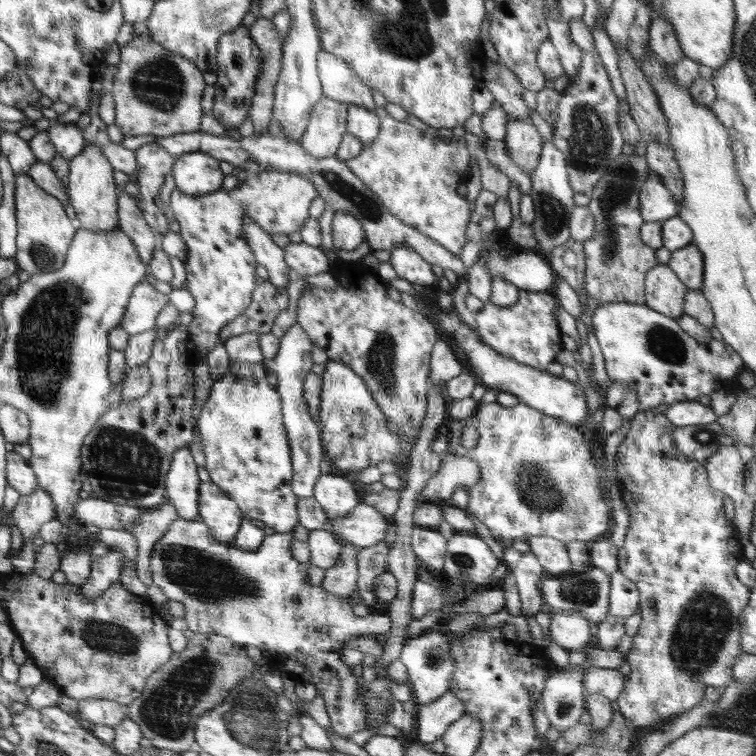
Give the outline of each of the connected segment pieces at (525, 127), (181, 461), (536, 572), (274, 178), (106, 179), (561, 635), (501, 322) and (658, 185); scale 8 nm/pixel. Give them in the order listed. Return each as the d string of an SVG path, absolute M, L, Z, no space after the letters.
M508 115L505 133L510 158L531 175L537 167L543 145L536 126L529 118L517 119Z
M182 448L174 452L173 461L167 473L165 480L166 485L166 500L172 503L177 510L178 516L186 520L186 522L194 522L199 515L199 476L191 451L189 448Z
M508 547L503 549L503 553L502 562L507 566L508 572L516 577L521 615L536 615L544 604L538 584L544 578L545 568L531 552L520 552Z
M289 172L260 173L248 178L233 190L220 189L204 196L190 196L177 189L170 196L168 208L174 212L176 222L180 225L179 235L184 239L187 248L185 258L186 284L196 305L191 312L193 318L186 330L196 348L202 347L210 351L219 342L219 332L240 316L251 303L256 284L256 259L243 231L243 214L247 214L264 232L273 234L292 234L298 232L309 217L309 206L318 198L318 191L313 182L299 174Z
M85 143L80 154L69 160L69 200L76 212L76 220L83 229L109 233L119 228L117 215L118 185L112 175L114 169L110 161L103 155L103 150L92 143Z
M580 612L551 614L551 623L547 632L552 643L569 652L593 644L590 622Z
M521 289L519 299L507 307L484 302L485 305L475 313L476 328L481 339L498 354L546 371L548 364L556 362L556 354L564 348L562 332L555 317L557 301L551 291L534 292Z
M649 169L649 177L639 193L640 212L644 222L665 221L678 213L674 195L664 187L661 176Z

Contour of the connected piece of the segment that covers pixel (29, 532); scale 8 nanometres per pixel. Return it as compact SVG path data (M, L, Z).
M39 487L32 493L21 496L14 510L10 513L9 520L16 522L16 527L21 532L22 545L32 542L40 532L43 524L56 518L55 504L51 494Z

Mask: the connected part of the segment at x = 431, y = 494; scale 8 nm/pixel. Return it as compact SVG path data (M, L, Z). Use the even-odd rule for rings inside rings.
M448 455L442 460L440 470L428 479L420 498L425 502L448 501L456 488L464 485L473 485L480 479L480 468L476 461L466 458Z

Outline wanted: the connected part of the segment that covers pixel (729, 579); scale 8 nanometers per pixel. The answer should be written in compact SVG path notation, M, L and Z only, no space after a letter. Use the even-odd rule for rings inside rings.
M656 410L639 411L631 419L630 430L624 441L620 444L617 453L617 472L622 500L624 500L630 516L630 526L627 528L624 546L618 551L618 571L634 582L638 587L640 595L639 611L641 622L637 634L632 637L632 647L628 654L625 655L625 660L630 665L630 669L632 669L632 674L624 682L624 688L617 698L618 710L628 721L632 731L634 729L647 730L647 728L661 726L663 722L675 718L681 712L692 710L695 706L703 702L704 690L708 686L714 686L720 689L730 684L730 681L733 680L732 668L736 664L736 659L743 653L742 647L739 646L741 614L742 610L748 606L751 595L751 589L745 584L742 584L737 579L737 574L735 573L735 566L740 560L744 560L745 557L742 554L741 540L733 526L733 520L724 514L725 495L709 485L704 464L689 459L677 450L674 438L672 438L672 429L674 429L674 425L668 421L666 414L659 413Z

